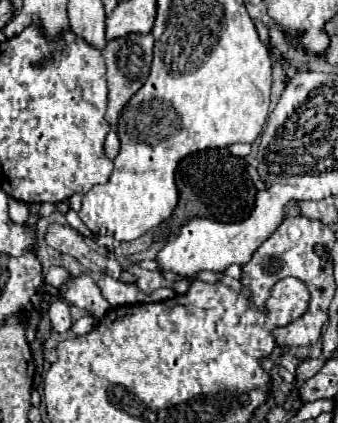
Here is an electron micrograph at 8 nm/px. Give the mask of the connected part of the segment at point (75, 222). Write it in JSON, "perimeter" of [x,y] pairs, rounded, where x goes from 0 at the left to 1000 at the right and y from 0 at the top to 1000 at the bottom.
{"perimeter":[[[207,494],[204,501],[192,506],[192,515],[213,539],[234,546],[251,560],[269,565],[272,548],[254,537],[254,532],[243,525],[243,520],[234,515],[231,506],[222,499]]]}

